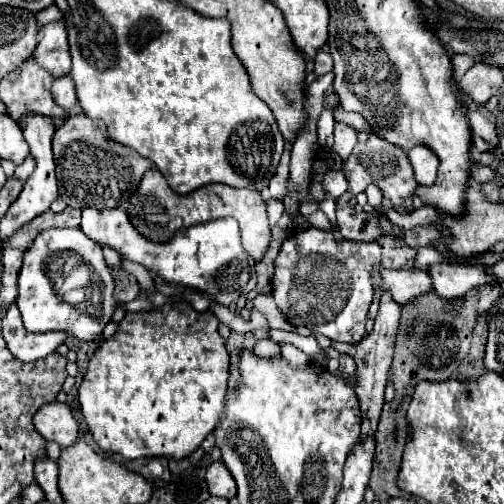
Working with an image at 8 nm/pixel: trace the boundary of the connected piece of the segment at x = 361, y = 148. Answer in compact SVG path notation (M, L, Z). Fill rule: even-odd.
M370 134L366 142L358 142L354 146L348 160L342 162L342 172L348 176L348 190L352 194L360 194L366 190L368 184L374 184L382 190L384 198L390 200L394 206L400 206L404 198L414 196L414 190L418 186L418 182L414 180L408 156L400 148L378 138L376 134Z

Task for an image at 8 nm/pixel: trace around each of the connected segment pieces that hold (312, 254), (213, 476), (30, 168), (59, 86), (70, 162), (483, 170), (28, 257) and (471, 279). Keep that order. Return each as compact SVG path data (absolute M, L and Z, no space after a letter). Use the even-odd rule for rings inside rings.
M302 230L290 234L282 248L280 254L274 262L274 286L272 294L276 298L276 306L284 312L284 316L296 324L296 326L308 326L314 332L320 332L328 336L330 340L340 340L340 342L360 342L366 334L366 316L368 316L368 306L372 302L372 272L382 264L380 256L380 246L360 246L358 242L336 242L334 234L328 230Z
M212 462L208 466L206 484L212 496L220 496L228 500L236 496L236 482L232 480L232 474L228 474L228 468L224 468L222 462Z
M28 156L28 158L26 158L26 160L16 168L16 172L14 172L14 174L16 174L20 180L28 180L28 178L30 178L30 174L34 172L34 166L36 166L34 158L32 158L32 156Z
M62 76L62 78L54 80L54 84L52 84L52 96L54 96L54 100L56 100L58 106L62 106L64 110L68 110L68 114L74 112L78 100L76 100L76 90L74 90L74 84L72 84L70 76Z
M72 114L64 124L56 128L52 150L60 198L68 204L68 208L78 210L116 208L126 204L136 192L144 172L154 166L136 150L110 140L104 122L92 120L86 114Z
M474 164L474 168L472 168L472 178L474 178L476 182L484 184L484 182L490 182L490 180L494 178L494 172L492 172L488 166L482 166L482 164Z
M48 228L44 232L40 232L24 254L24 264L18 274L16 304L20 308L20 314L22 314L22 320L24 320L24 326L28 332L66 332L82 342L98 342L102 338L104 326L112 320L114 310L118 306L118 302L114 300L114 278L110 276L110 270L104 262L102 248L96 246L94 242L88 242L88 238L84 238L84 232L80 228ZM62 252L78 254L100 276L98 304L72 306L54 292L54 282L50 280L46 268L48 268L50 260Z
M430 264L428 276L432 280L432 286L436 294L442 300L454 300L462 298L468 292L476 290L482 284L488 284L488 278L484 278L486 266L462 266L462 264Z

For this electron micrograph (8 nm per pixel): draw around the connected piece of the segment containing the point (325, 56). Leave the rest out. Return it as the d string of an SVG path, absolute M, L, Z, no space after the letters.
M322 46L316 52L316 58L314 58L314 74L322 76L322 74L326 74L330 70L332 70L332 56L328 52L328 46Z

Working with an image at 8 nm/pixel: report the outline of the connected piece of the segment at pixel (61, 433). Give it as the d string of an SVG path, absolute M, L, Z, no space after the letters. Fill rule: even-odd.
M50 402L42 406L34 416L34 426L44 440L58 442L62 448L68 448L78 438L78 422L72 416L72 410L64 402Z

